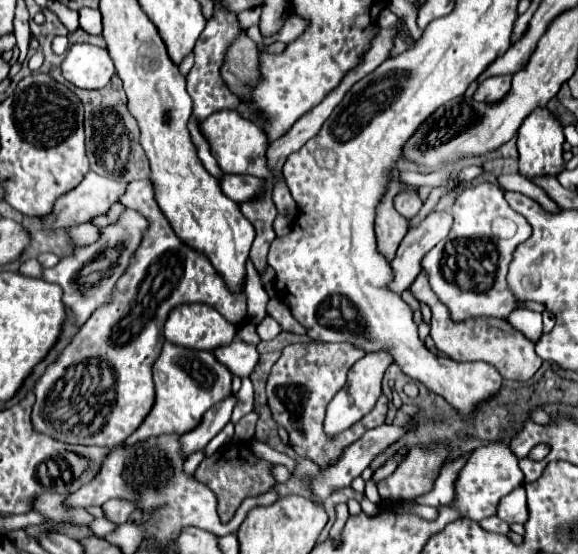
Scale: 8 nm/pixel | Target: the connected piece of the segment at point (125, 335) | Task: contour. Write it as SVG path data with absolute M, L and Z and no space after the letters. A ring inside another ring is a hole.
M147 179L129 183L119 197L119 203L137 209L151 225L145 231L137 253L131 257L127 273L117 281L113 301L89 317L33 389L33 429L61 443L113 449L123 445L123 441L143 423L155 401L151 367L157 353L161 353L165 341L163 323L173 307L181 303L207 303L221 311L233 325L247 321L245 293L229 293L209 259L179 241L161 213Z

